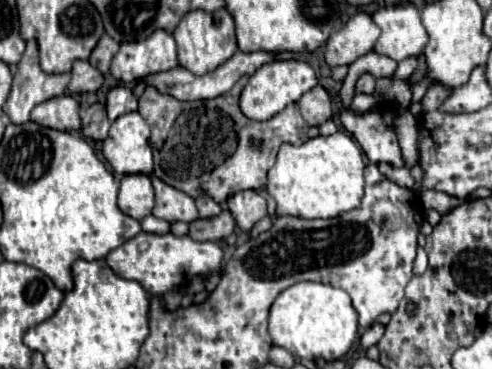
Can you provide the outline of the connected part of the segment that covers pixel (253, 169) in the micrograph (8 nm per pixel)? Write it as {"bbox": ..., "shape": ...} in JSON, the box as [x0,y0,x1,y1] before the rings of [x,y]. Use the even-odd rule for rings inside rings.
{"bbox":[138,76,332,204],"shape":[[[244,76],[230,88],[226,96],[206,102],[182,102],[170,94],[160,94],[154,86],[146,86],[140,96],[138,112],[148,124],[154,124],[154,128],[158,128],[156,132],[160,138],[152,138],[152,148],[156,158],[154,174],[160,180],[176,186],[178,190],[184,190],[186,194],[192,194],[192,198],[208,194],[218,204],[222,204],[240,190],[264,188],[266,174],[276,162],[280,144],[302,144],[302,128],[306,124],[320,126],[332,116],[332,100],[328,92],[322,86],[316,86],[308,90],[296,104],[288,104],[270,120],[250,120],[238,106],[238,98],[246,82],[248,78]]]}

